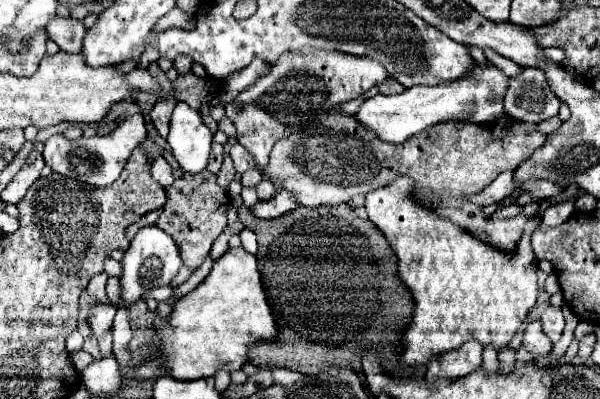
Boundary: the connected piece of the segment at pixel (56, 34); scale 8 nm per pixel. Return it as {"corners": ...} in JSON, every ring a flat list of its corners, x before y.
{"corners":[[56,17,48,25,48,37,68,53,80,53,82,51,82,41,86,35,86,27,78,19,64,19]]}

